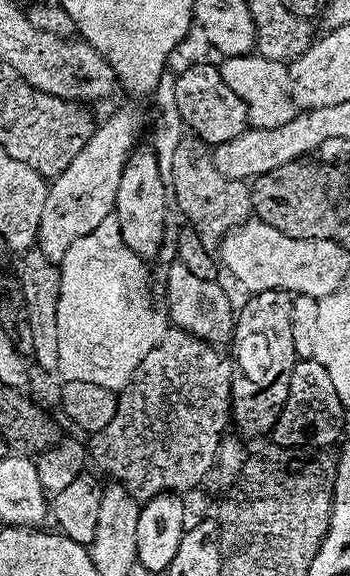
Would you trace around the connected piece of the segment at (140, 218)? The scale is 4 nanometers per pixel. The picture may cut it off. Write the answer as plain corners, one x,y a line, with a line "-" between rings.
135,146
120,173
120,185
116,189
113,214
117,216
126,248
134,251
143,260
150,261
162,243
162,230
166,227
168,187
164,182
164,171
159,166
158,156
155,154
153,146
142,146

